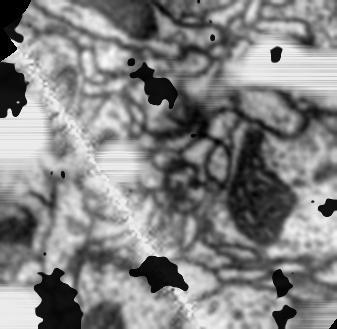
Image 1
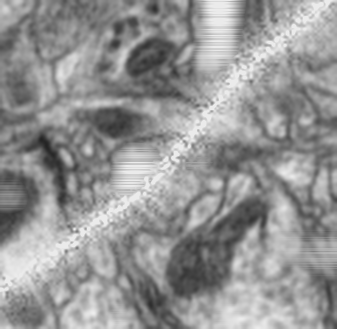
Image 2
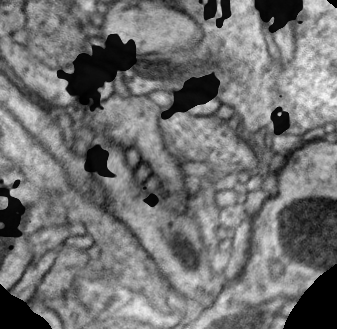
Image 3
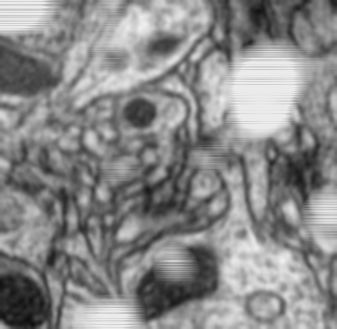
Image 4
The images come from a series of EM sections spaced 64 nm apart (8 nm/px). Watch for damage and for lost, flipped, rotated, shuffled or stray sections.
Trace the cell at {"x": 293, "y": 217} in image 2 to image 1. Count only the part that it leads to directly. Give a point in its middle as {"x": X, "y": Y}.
{"x": 270, "y": 107}

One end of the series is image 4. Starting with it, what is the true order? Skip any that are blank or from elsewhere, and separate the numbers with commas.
4, 1, 2, 3

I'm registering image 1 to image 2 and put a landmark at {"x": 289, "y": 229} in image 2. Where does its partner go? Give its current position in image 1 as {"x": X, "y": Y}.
{"x": 293, "y": 114}

